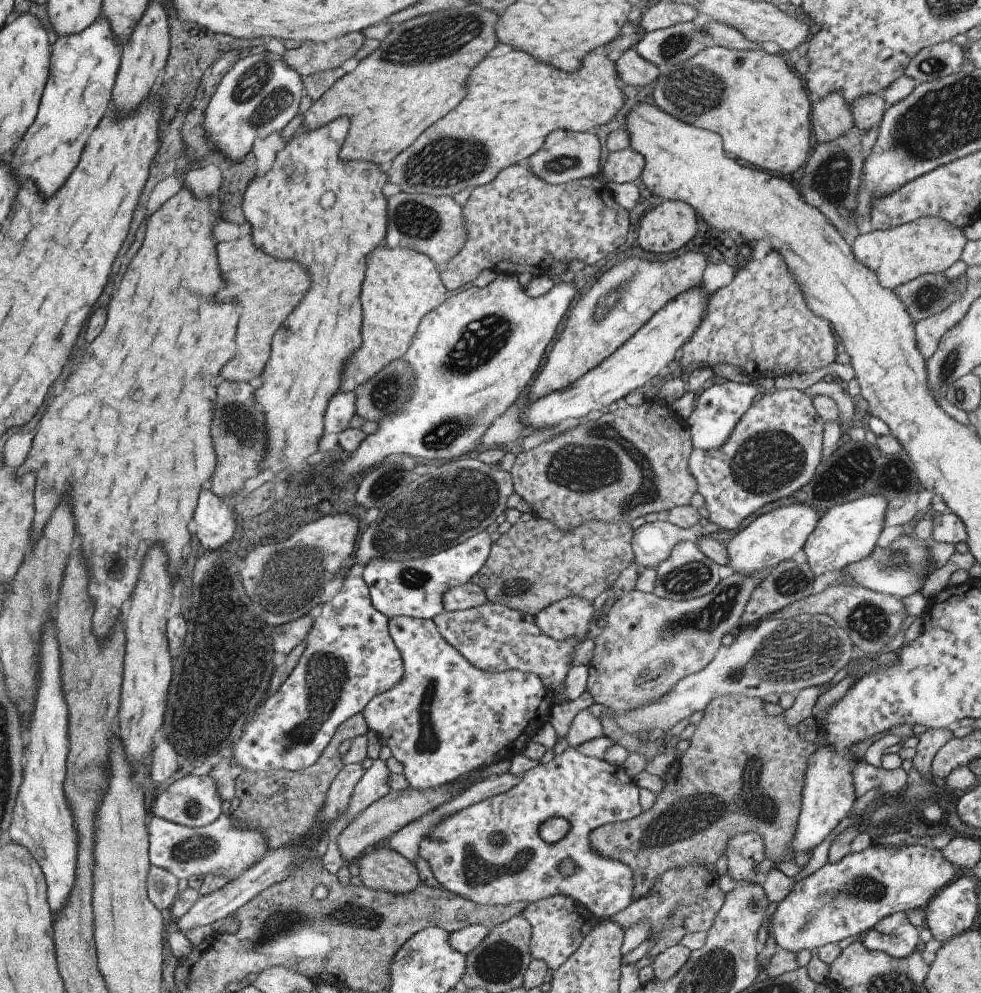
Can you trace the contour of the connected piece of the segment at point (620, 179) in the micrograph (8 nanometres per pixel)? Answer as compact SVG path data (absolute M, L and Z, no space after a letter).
M629 148L610 153L600 176L611 183L633 183L641 178L644 168L644 156Z

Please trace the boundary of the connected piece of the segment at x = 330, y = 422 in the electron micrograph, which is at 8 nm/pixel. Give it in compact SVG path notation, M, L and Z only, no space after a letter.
M355 392L336 394L332 400L328 402L328 408L326 410L326 418L324 420L324 432L326 434L339 434L344 430L347 430L350 424L350 420L355 415Z

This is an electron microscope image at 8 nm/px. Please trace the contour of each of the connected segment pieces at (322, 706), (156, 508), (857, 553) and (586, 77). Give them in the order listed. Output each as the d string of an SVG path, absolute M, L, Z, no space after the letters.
M360 576L347 577L340 592L319 607L311 632L304 642L304 653L293 672L262 702L256 718L246 724L238 743L234 743L226 752L243 771L302 771L312 767L328 747L338 726L362 713L374 696L393 688L404 673L399 649L389 632L389 620L372 605L368 586Z
M183 187L179 194L176 194L172 200L168 200L150 218L148 230L146 230L148 234L144 238L144 248L140 248L140 252L134 256L132 264L128 266L128 272L120 280L120 286L118 286L114 298L108 304L108 316L106 316L108 320L106 320L106 326L102 330L102 342L100 342L100 336L94 338L94 342L84 350L84 358L82 358L80 368L76 370L74 376L70 376L66 380L62 396L52 398L50 408L46 410L46 414L42 416L42 420L38 424L38 432L36 432L36 438L34 438L30 452L28 452L28 457L17 470L18 476L34 471L37 477L34 490L35 516L32 526L32 544L39 539L42 530L46 527L52 512L56 509L56 502L66 494L70 494L74 498L74 516L78 520L78 534L84 542L84 554L88 556L88 560L92 564L92 578L90 578L88 590L96 602L94 630L100 636L104 636L112 628L112 624L116 622L116 616L120 612L120 606L124 604L126 598L131 597L136 585L140 562L147 552L146 548L153 545L152 542L160 540L169 557L169 572L171 575L176 574L177 582L180 580L178 568L183 565L182 548L191 540L188 522L190 522L190 518L193 518L201 489L208 485L208 481L215 470L217 461L211 438L211 421L214 404L216 404L216 384L218 384L218 374L224 368L224 364L228 364L228 360L232 360L232 356L237 356L238 349L234 336L236 336L236 324L240 318L240 308L236 302L218 302L216 300L218 292L222 292L226 286L226 280L222 278L220 266L216 260L216 240L212 236L214 224L216 224L216 220L221 218L218 208L219 205L215 202L215 194L212 197L198 199L190 191L190 188Z
M870 494L838 504L824 513L803 547L808 559L806 563L814 575L841 572L849 563L867 558L875 550L885 527L888 504L884 495Z
M514 50L513 52L494 58L488 56L482 60L471 73L467 81L467 96L458 104L456 108L449 111L443 118L440 118L431 128L428 128L409 148L406 148L401 154L396 156L396 159L391 163L390 168L386 171L389 182L400 186L403 193L423 193L424 195L431 195L440 197L447 195L453 197L459 191L472 191L480 186L490 184L503 172L506 168L513 165L518 165L526 162L536 152L539 152L546 143L547 137L553 132L558 130L568 130L575 132L587 132L602 125L612 125L618 112L621 112L623 105L626 101L626 96L620 82L624 82L619 78L618 72L615 68L615 62L612 61L604 52L592 52L588 54L581 65L580 71L576 73L565 72L558 68L552 67L549 63L532 57L530 54L523 51Z

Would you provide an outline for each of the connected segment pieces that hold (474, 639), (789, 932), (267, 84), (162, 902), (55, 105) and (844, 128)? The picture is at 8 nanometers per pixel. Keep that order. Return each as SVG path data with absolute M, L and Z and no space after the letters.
M486 602L462 611L444 610L432 620L444 640L477 668L490 673L511 669L530 672L536 674L552 691L566 679L570 658L578 645L573 639L559 642L542 635L534 617L499 603Z
M872 844L870 848L858 853L848 854L845 858L842 858L840 862L836 862L835 864L826 863L825 866L822 866L818 871L810 874L803 880L798 880L795 884L795 888L792 890L792 893L774 910L774 914L772 914L772 918L770 918L770 926L768 927L769 936L774 939L774 942L779 948L785 949L786 951L792 952L796 954L802 950L810 950L812 951L814 948L820 948L827 943L836 944L845 938L850 936L862 936L866 933L874 924L880 922L884 918L891 916L895 913L906 913L907 910L914 909L924 909L927 907L928 902L940 891L944 886L948 883L951 883L952 880L957 879L960 875L964 875L964 869L957 869L956 866L948 863L941 854L941 850L927 848L924 846L903 846L894 850L894 848L881 848Z
M266 50L260 54L246 56L238 60L230 68L228 74L223 73L222 82L210 100L206 110L205 124L210 137L210 149L216 149L233 163L239 163L251 152L256 140L268 141L271 135L281 132L299 112L300 101L305 93L302 76L292 69L278 54Z
M151 866L147 877L147 892L150 901L160 910L167 912L179 894L179 880L162 868Z
M102 14L83 32L60 35L52 46L49 78L36 119L8 160L19 179L32 178L36 182L44 198L54 194L70 176L92 130L106 114L110 100L113 100L122 52L111 23Z
M830 92L824 100L815 102L811 109L812 132L818 144L832 142L854 128L851 106L846 106L840 92Z

